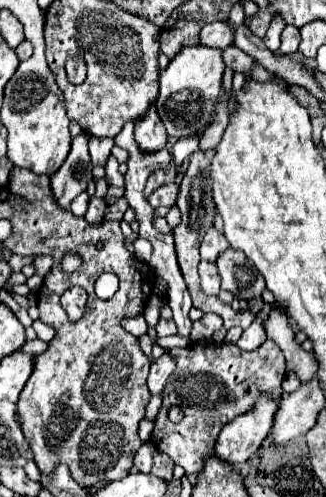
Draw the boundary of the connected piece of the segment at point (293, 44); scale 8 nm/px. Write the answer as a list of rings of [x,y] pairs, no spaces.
[[[287,25],[281,33],[281,47],[279,47],[279,53],[281,55],[293,55],[297,53],[297,45],[299,45],[299,29],[293,27],[293,25]]]

